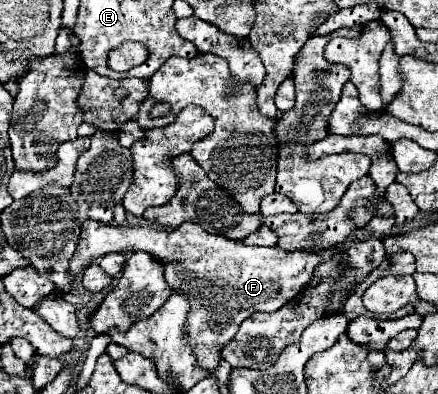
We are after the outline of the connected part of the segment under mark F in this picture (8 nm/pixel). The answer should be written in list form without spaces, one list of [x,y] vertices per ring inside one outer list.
[[[83,222],[77,252],[71,260],[71,278],[87,268],[95,258],[109,252],[143,250],[153,254],[163,270],[165,280],[173,292],[189,300],[189,314],[183,328],[183,340],[189,342],[197,364],[215,372],[221,362],[221,350],[233,340],[239,324],[253,312],[275,312],[291,298],[295,298],[315,264],[329,260],[335,250],[321,254],[313,252],[283,252],[281,248],[245,246],[243,242],[229,240],[221,234],[209,234],[195,222],[183,222],[177,228],[159,226],[111,226],[99,222]]]

